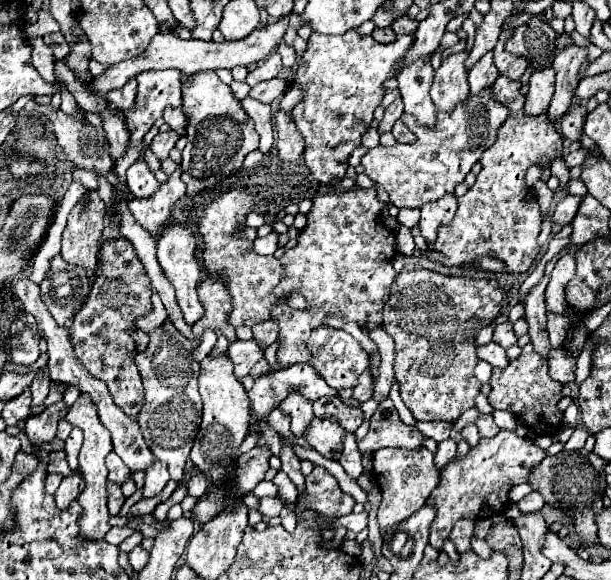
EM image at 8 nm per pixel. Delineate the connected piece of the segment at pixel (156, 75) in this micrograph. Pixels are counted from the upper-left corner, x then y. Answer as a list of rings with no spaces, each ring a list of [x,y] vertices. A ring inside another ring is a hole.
[[[177,69],[157,70],[157,71],[145,71],[137,76],[137,97],[135,97],[135,105],[133,109],[127,109],[123,111],[125,115],[125,123],[127,123],[127,129],[129,129],[129,149],[125,151],[125,157],[121,157],[121,161],[117,161],[117,165],[113,167],[113,173],[117,175],[121,187],[115,187],[117,189],[117,197],[121,199],[127,199],[127,185],[125,185],[125,171],[129,169],[129,165],[133,165],[141,151],[143,151],[143,137],[145,133],[153,127],[153,123],[163,115],[163,109],[169,107],[169,105],[175,105],[179,107],[181,105],[181,73]]]

